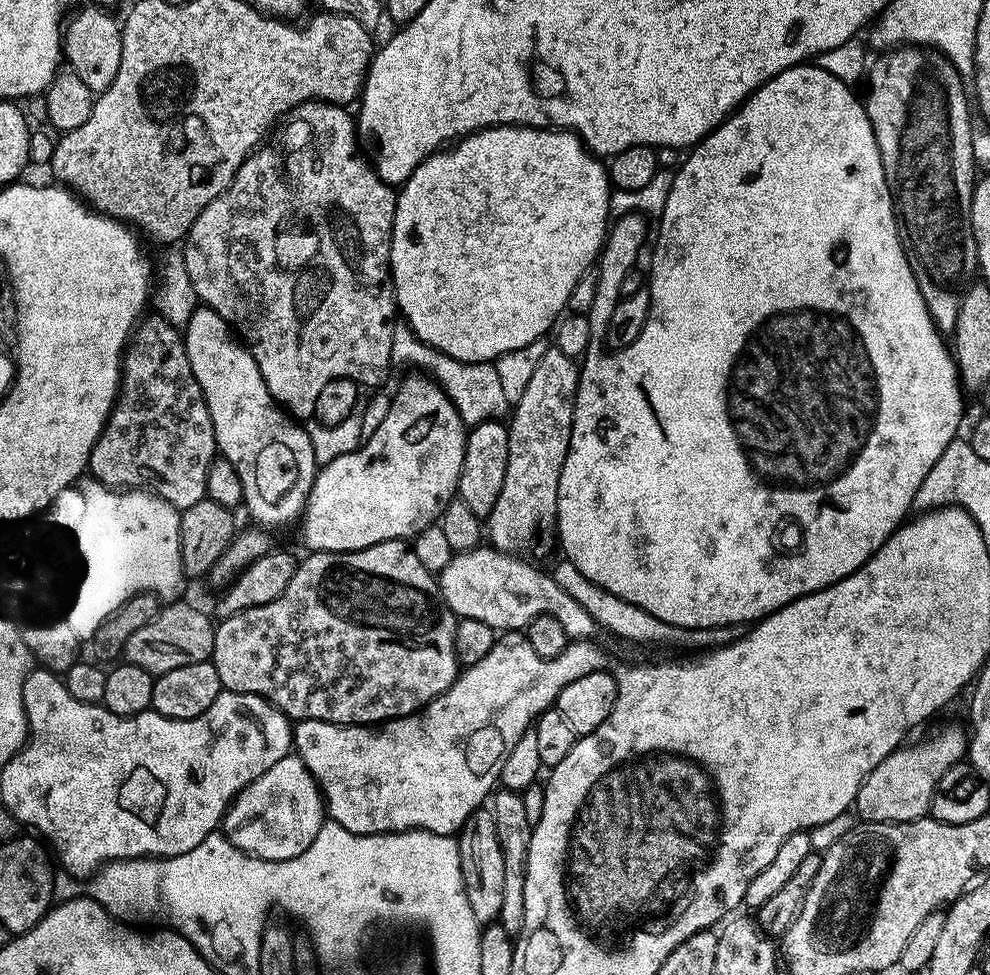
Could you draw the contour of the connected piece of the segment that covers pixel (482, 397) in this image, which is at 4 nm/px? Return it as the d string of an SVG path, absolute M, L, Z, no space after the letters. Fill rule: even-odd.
M398 320L394 326L391 362L395 369L423 370L450 398L453 406L458 410L459 416L469 427L481 424L486 420L503 419L509 413L510 405L506 394L503 393L501 382L499 382L495 363L491 361L462 363L460 360L450 358L444 352L422 342L413 334L412 328L402 320Z

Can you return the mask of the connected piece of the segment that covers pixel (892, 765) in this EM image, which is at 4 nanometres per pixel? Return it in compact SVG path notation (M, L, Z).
M944 728L937 736L921 744L909 743L891 752L864 780L858 790L854 812L869 824L901 824L929 815L932 795L941 787L944 775L966 756L966 732L960 728Z

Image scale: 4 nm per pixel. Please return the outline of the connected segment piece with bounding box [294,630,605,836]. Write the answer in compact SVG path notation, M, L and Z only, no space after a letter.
M508 630L497 639L496 644L482 658L482 662L474 662L467 665L457 675L456 681L438 698L434 698L425 708L419 712L412 712L408 716L400 716L396 720L385 720L383 724L375 726L365 726L363 724L331 724L321 720L302 720L294 728L294 752L299 756L301 762L310 770L310 774L315 778L316 784L320 787L320 794L324 798L327 815L331 823L340 824L346 830L354 834L363 836L373 836L379 832L407 832L409 830L423 830L450 836L459 833L460 828L466 822L468 815L485 803L486 798L493 795L500 779L500 771L518 738L522 738L524 732L529 731L535 725L537 716L553 707L558 698L558 694L574 678L582 678L582 674L599 672L605 667L604 652L592 640L574 640L569 642L565 649L557 657L540 657L535 652L532 645L528 643L527 635L520 630Z

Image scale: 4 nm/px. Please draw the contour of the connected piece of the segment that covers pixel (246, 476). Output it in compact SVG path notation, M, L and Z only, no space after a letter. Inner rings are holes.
M203 306L195 308L188 324L182 328L182 335L186 358L190 358L190 370L194 370L194 378L202 390L210 418L214 422L219 455L230 461L234 470L238 470L238 478L242 478L243 507L248 508L249 514L260 523L257 525L268 530L292 524L295 520L297 523L301 519L318 471L314 446L311 445L307 431L303 427L299 428L296 425L299 423L276 403L251 351L237 339L230 325L214 309Z

